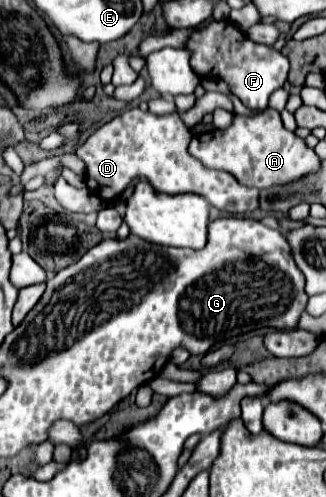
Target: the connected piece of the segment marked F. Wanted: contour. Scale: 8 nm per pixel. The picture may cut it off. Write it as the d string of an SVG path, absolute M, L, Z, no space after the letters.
M212 21L204 29L194 31L184 49L188 49L190 65L198 77L214 77L222 79L230 85L230 93L236 95L248 109L264 111L268 107L270 95L284 87L288 81L290 61L286 55L268 45L258 45L246 37L242 29L238 29L232 21Z

